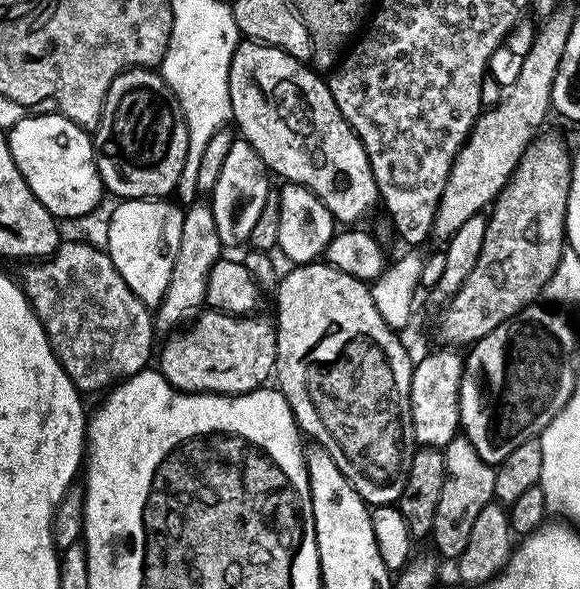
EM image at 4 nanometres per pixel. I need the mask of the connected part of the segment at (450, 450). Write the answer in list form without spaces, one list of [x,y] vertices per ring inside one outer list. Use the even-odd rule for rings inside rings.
[[[457,433],[442,450],[446,461],[446,473],[442,481],[442,497],[438,497],[438,509],[434,512],[430,543],[436,546],[435,554],[441,560],[444,558],[455,561],[466,550],[478,513],[482,513],[482,509],[493,502],[496,467],[482,461],[482,457],[478,457],[478,453],[475,452],[474,445],[470,445],[470,441],[462,433]]]

